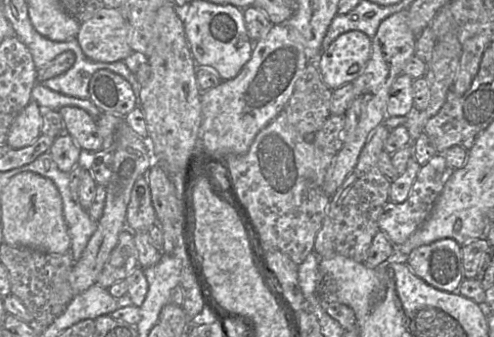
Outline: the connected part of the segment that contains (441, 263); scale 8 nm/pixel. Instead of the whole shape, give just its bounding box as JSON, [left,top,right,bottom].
[405,239,465,292]

